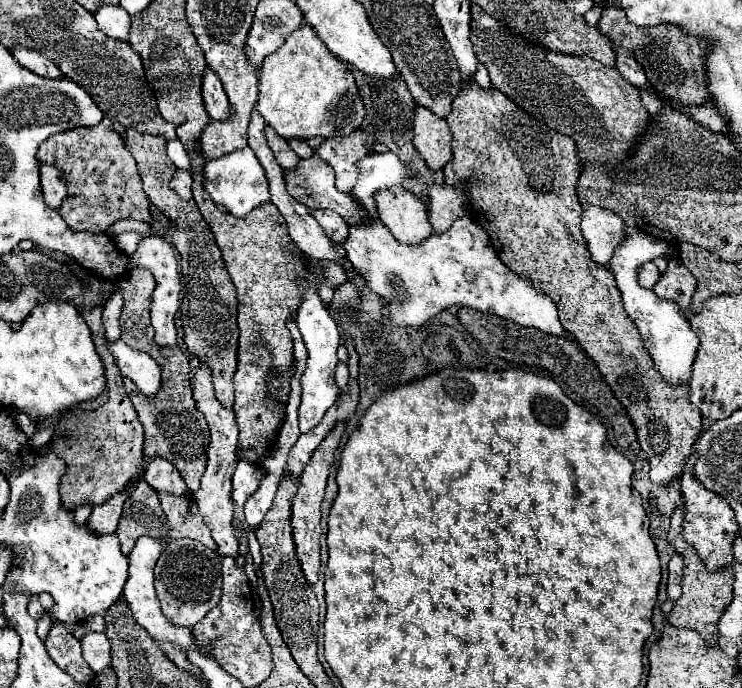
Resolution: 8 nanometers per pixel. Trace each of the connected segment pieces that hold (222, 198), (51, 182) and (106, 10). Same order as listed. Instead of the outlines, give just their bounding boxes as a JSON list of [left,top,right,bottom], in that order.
[[203,146,269,216],[41,164,67,210],[95,6,131,42]]

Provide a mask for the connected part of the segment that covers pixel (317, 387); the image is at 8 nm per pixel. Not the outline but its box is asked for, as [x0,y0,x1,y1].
[297,288,349,432]

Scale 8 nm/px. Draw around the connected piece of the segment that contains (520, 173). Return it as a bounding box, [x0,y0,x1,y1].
[443,82,703,486]

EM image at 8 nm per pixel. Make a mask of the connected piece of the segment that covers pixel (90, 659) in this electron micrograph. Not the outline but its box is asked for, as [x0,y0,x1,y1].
[81,632,111,672]

